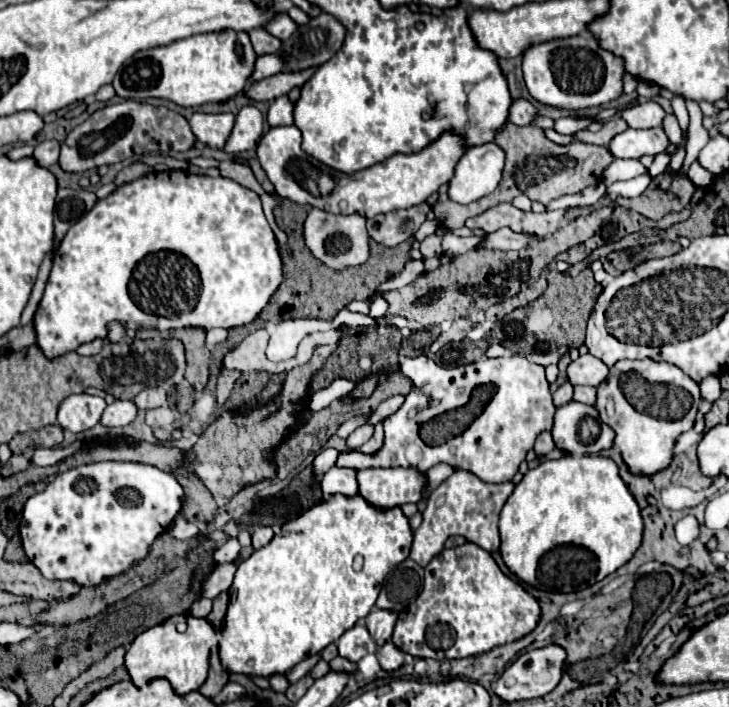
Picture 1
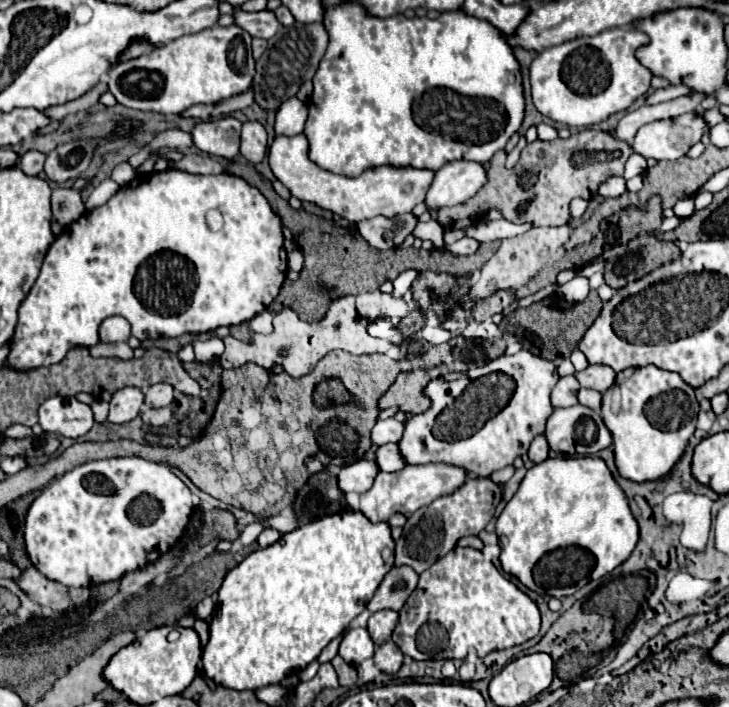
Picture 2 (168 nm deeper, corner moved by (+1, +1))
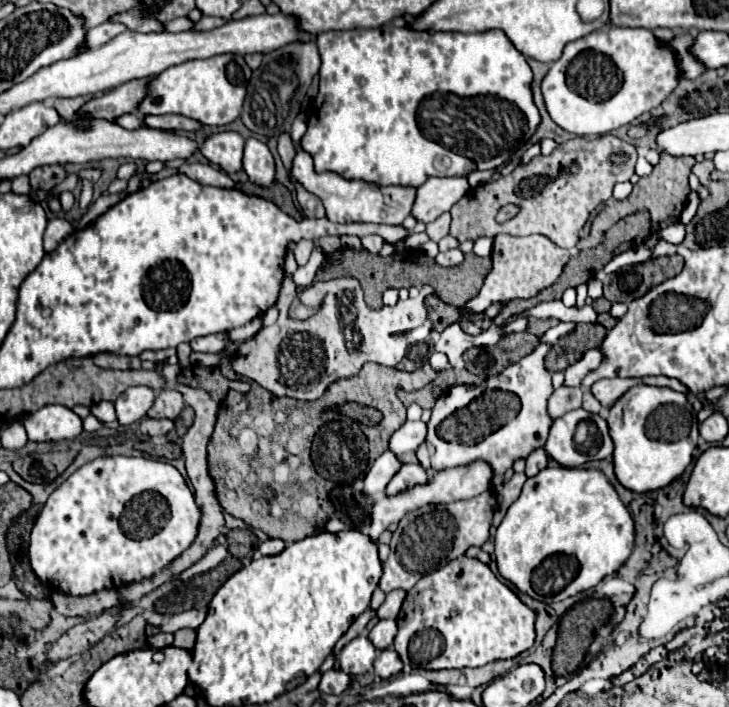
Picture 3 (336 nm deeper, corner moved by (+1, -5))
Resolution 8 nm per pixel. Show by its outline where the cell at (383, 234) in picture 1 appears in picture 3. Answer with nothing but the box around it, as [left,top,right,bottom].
[362,234,384,254]

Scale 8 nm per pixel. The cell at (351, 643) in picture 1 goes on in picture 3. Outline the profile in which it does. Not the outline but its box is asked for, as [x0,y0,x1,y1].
[338,636,376,676]

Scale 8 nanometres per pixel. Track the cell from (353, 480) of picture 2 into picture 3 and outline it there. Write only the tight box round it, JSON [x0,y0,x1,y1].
[364,450,402,502]

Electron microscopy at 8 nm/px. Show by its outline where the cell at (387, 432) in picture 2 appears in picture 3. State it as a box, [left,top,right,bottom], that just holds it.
[390,420,426,462]

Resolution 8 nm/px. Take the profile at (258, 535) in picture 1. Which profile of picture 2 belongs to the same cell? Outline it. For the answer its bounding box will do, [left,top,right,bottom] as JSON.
[258,528,280,548]

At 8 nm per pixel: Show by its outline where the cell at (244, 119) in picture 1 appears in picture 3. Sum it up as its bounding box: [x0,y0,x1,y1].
[244,138,274,186]

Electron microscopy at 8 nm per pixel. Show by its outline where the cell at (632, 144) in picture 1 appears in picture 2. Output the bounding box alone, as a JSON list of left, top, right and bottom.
[630,112,706,160]

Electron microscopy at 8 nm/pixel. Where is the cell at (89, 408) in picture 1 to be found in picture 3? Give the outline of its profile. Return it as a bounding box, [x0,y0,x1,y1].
[22,404,82,442]

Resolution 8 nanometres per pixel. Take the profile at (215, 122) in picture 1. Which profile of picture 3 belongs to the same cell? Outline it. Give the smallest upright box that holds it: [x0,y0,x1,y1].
[200,132,244,174]

